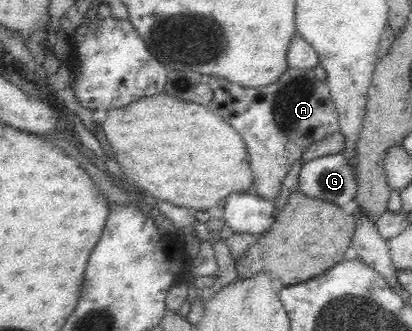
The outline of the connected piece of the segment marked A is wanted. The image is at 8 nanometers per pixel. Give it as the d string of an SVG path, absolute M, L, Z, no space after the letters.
M289 66L278 76L276 82L258 88L240 86L229 82L226 78L221 78L220 75L209 75L208 78L210 80L206 82L214 92L214 96L206 106L211 112L220 114L226 122L236 128L238 133L242 134L253 172L253 191L258 192L262 198L273 199L277 192L280 192L288 169L299 160L308 146L339 132L339 115L330 88L325 81L316 78L312 68Z

